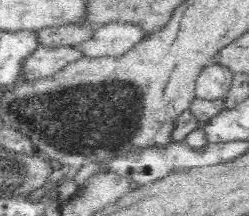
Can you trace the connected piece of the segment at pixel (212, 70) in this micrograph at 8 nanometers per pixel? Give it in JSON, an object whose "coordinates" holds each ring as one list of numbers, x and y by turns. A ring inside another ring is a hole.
{"coordinates":[[213,66,203,68,196,80,196,99,215,102,224,100,232,89,232,73]]}

